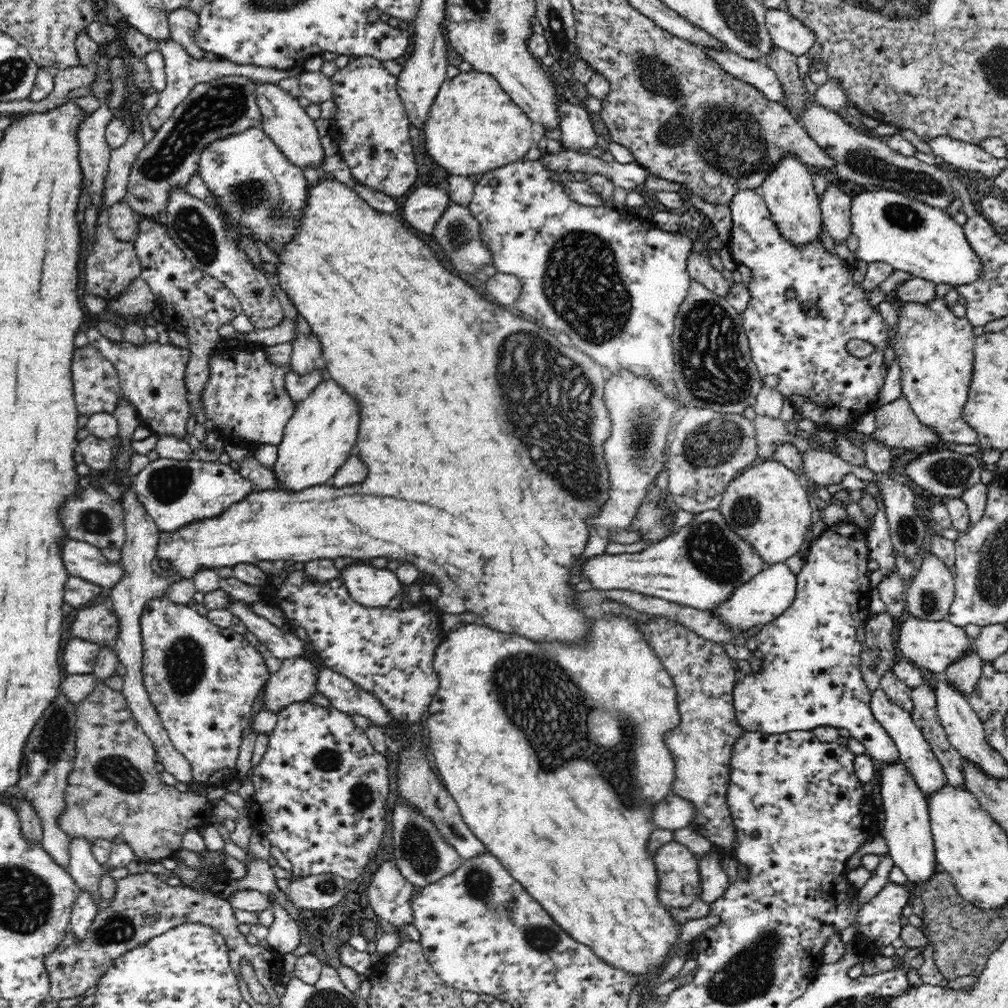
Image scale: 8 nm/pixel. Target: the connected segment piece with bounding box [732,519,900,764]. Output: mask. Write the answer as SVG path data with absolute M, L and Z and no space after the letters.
M840 520L836 524L828 526L822 534L816 538L809 538L809 546L807 554L804 556L804 564L801 572L796 575L797 586L795 598L792 604L772 622L759 627L758 632L752 636L755 645L762 652L761 666L758 671L750 672L744 676L740 675L732 690L732 700L735 709L736 723L748 732L763 732L763 733L783 733L790 731L811 731L818 727L834 727L837 729L846 728L850 731L852 737L856 738L864 744L867 752L872 758L880 760L881 763L892 764L892 760L900 758L898 747L892 737L888 735L875 719L871 711L870 700L871 690L865 684L863 674L861 673L861 652L862 643L856 638L856 631L865 626L865 622L869 618L870 610L870 594L874 591L870 581L871 571L868 569L868 560L870 549L868 546L867 535L864 529L856 526L854 523L847 520Z

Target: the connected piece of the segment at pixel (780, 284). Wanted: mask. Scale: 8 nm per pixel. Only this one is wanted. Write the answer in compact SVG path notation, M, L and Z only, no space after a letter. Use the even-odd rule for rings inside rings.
M750 188L740 190L732 196L732 200L728 206L732 214L732 228L730 231L730 239L725 245L737 268L744 265L750 269L750 281L748 282L748 286L745 287L748 305L745 310L740 312L740 316L742 316L742 326L748 337L750 356L758 369L758 375L760 375L762 387L765 385L765 378L768 375L774 375L778 377L778 384L774 386L774 389L782 395L784 402L787 401L792 405L795 414L798 417L811 420L816 426L818 426L818 428L832 430L836 433L855 430L854 424L856 424L856 420L866 412L873 411L877 406L878 395L884 386L884 379L888 374L889 367L888 364L885 364L884 362L884 352L882 351L882 348L884 348L884 345L888 341L888 330L890 329L888 323L886 323L882 315L877 311L877 307L870 305L869 294L866 294L862 284L854 281L855 265L849 264L844 259L838 257L835 250L828 251L820 239L810 241L808 244L800 244L800 246L792 244L790 241L784 239L784 237L780 235L779 228L776 226L775 220L770 214L764 197L758 192ZM852 338L860 338L860 340L864 340L864 342L869 342L869 344L872 344L875 349L871 350L864 358L854 357L846 349L846 344L848 344Z

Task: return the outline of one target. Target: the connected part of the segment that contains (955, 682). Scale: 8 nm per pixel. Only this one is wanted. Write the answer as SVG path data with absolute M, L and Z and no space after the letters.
M975 649L968 650L958 660L954 660L950 666L946 667L943 674L954 688L958 688L967 696L976 686L976 682L980 680L984 664L985 660Z

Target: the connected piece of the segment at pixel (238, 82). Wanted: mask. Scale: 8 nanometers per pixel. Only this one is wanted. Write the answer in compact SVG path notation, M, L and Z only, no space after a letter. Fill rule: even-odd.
M227 76L214 79L207 83L198 83L190 95L174 110L169 119L155 131L153 138L145 143L140 150L129 176L127 184L127 198L124 202L128 203L135 212L142 216L157 218L158 212L166 211L166 202L170 194L170 186L186 186L190 176L198 172L200 154L211 142L220 138L226 138L233 134L240 134L248 128L261 128L262 115L256 103L256 85L252 79L242 76ZM144 186L150 192L149 198L138 198L133 194L133 188Z

